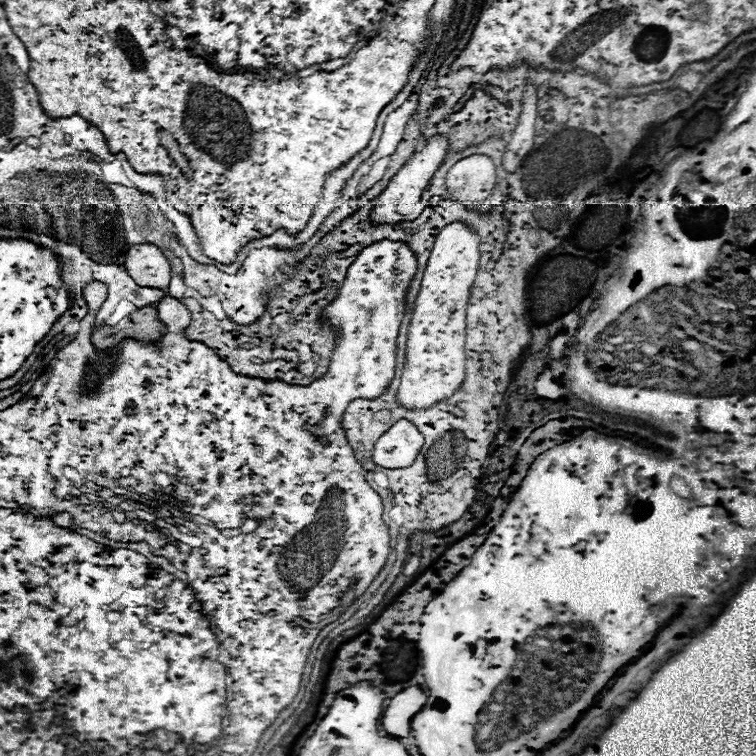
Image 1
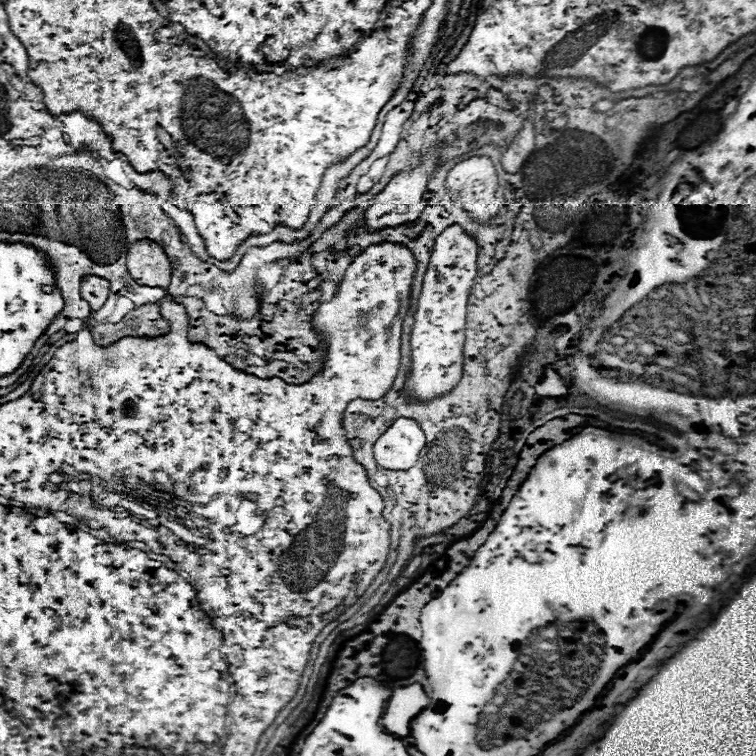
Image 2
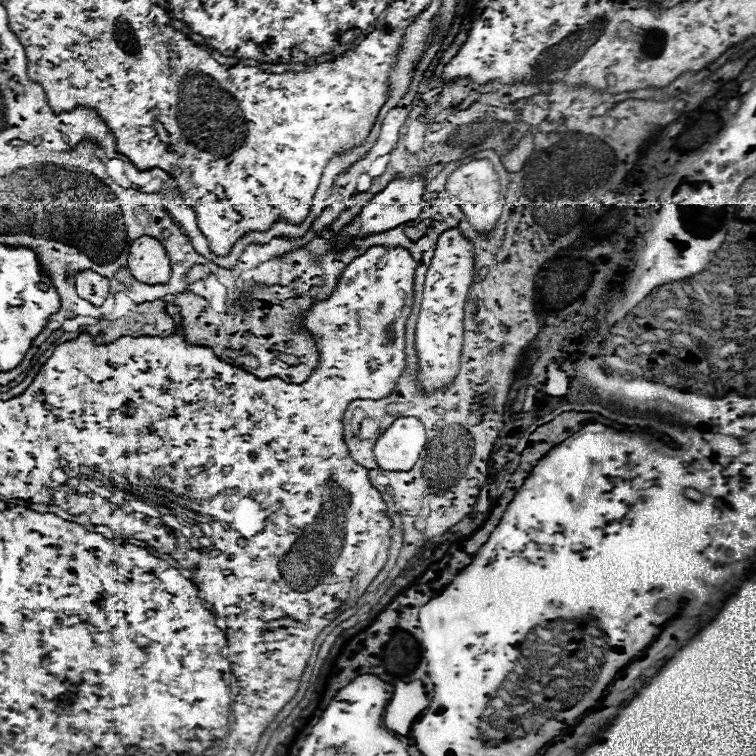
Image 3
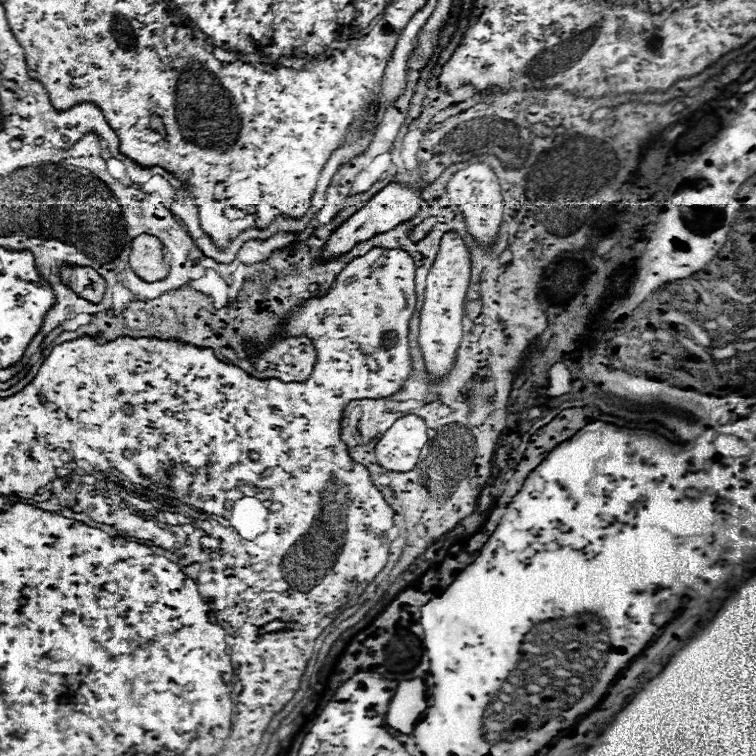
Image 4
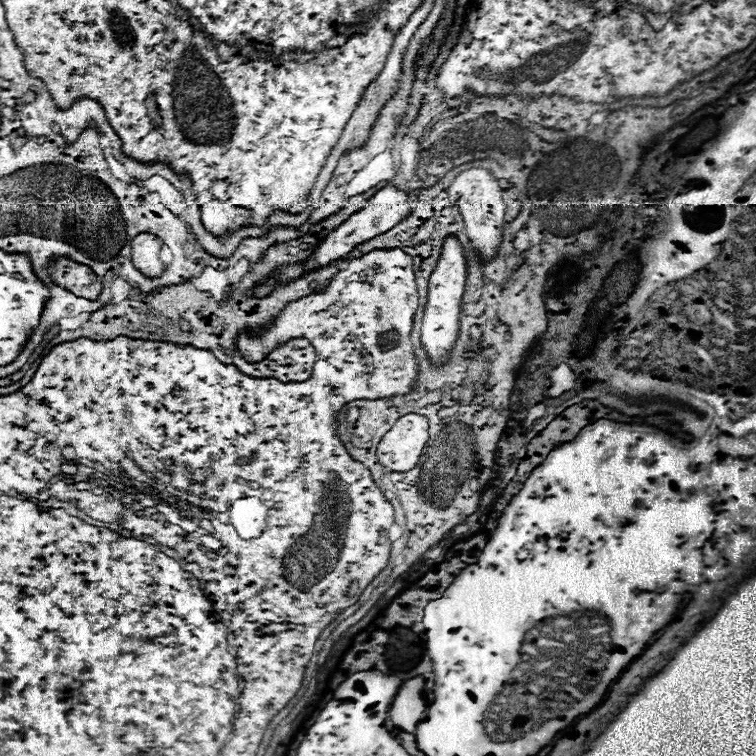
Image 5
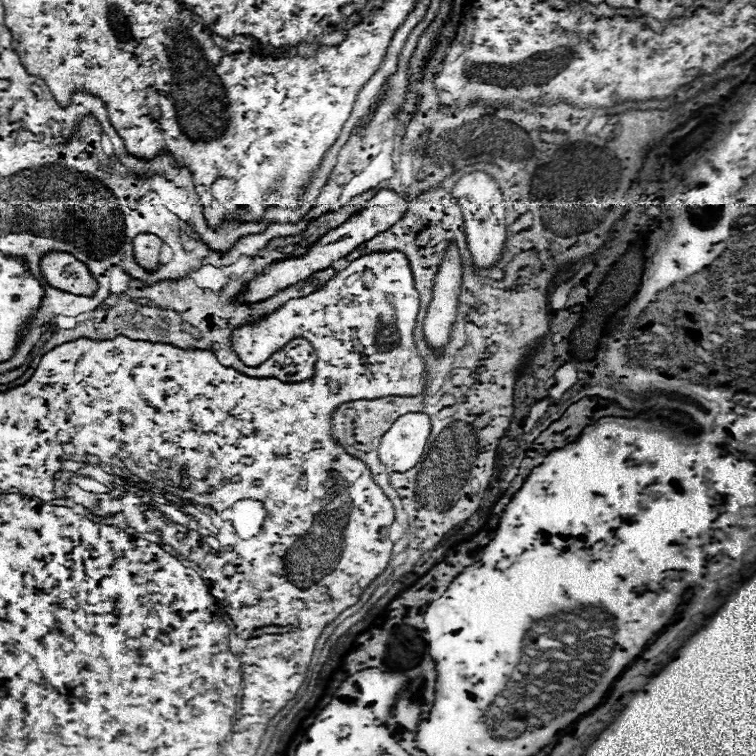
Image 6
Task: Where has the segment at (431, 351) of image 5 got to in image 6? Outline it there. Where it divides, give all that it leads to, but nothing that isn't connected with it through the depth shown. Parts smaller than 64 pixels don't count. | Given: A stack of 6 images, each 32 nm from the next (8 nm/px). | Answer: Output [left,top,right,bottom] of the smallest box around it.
[424,244,462,348]

